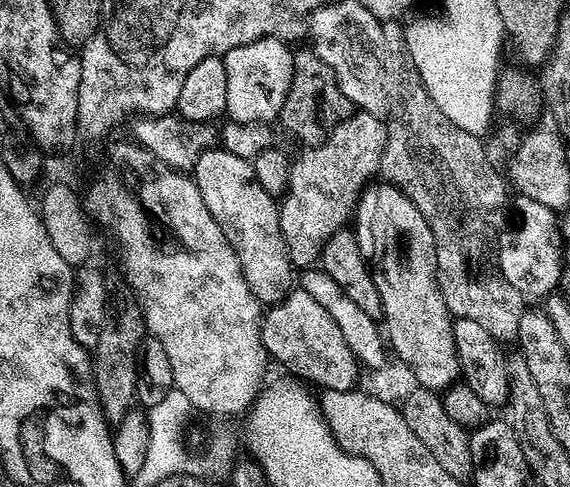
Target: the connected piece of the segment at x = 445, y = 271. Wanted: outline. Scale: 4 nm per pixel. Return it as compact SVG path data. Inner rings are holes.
M395 18L381 22L384 52L384 94L388 100L386 151L382 155L380 173L387 184L395 185L422 211L436 244L436 282L442 299L453 318L470 319L501 343L516 341L518 323L526 308L526 297L512 287L497 269L493 254L484 250L484 217L480 212L495 203L504 193L505 178L487 161L484 142L479 136L462 131L438 109L423 86L418 71L405 52L405 26Z

